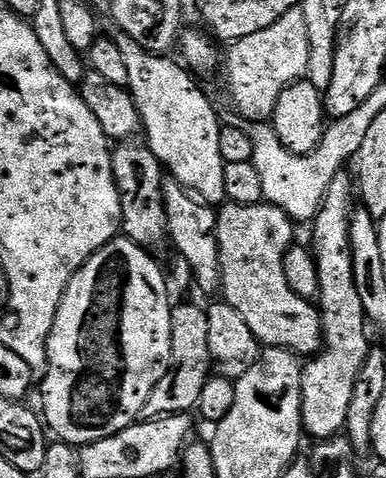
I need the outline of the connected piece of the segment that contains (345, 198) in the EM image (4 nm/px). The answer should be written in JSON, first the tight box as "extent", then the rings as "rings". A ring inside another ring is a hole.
{"extent":[300,173,370,441],"rings":[[[339,173],[330,182],[310,223],[310,250],[316,257],[320,282],[318,310],[323,342],[319,354],[309,358],[300,372],[300,422],[303,430],[307,434],[309,431],[316,441],[339,436],[345,430],[350,413],[350,397],[354,395],[354,381],[370,350],[368,335],[364,332],[366,320],[362,300],[358,298],[358,285],[354,285],[352,246],[348,233],[354,210],[354,179],[351,174],[346,174]]]}

